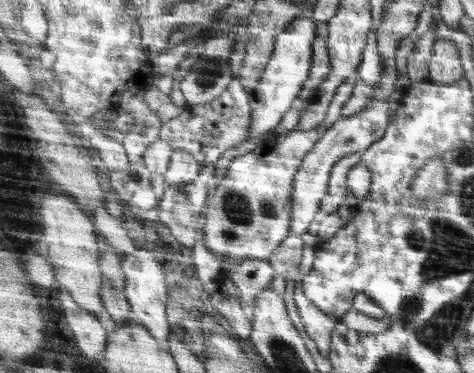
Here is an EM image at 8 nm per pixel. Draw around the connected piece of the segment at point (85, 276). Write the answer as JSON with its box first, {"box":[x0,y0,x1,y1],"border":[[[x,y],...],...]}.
{"box":[42,191,120,334],"border":[[[56,191],[46,195],[42,205],[42,217],[46,223],[46,239],[50,243],[50,259],[56,265],[58,281],[68,289],[72,299],[82,309],[90,311],[100,320],[108,334],[113,332],[120,325],[110,319],[108,311],[100,303],[99,289],[102,285],[102,275],[98,267],[98,245],[96,245],[98,237],[94,233],[92,221],[80,211],[80,207],[68,195],[60,195]]]}

